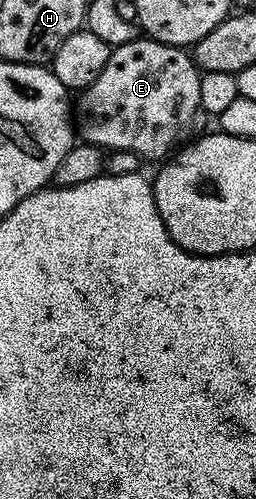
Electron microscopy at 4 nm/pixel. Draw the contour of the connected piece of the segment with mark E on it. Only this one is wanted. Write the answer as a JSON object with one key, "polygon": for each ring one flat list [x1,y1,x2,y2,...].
{"polygon":[[148,36,138,37,136,42,128,42,110,49,103,72,95,76,92,84,80,95,81,103,75,106,75,126,86,143,100,146,106,151,130,150,141,159,170,157,171,152,186,145,198,133,197,125,207,118,199,100,199,67,192,57,180,46,168,46,154,42]]}

